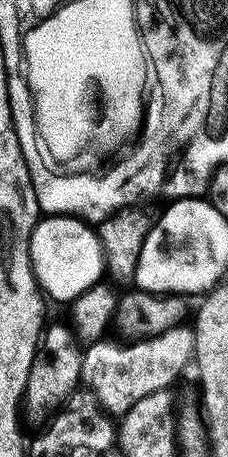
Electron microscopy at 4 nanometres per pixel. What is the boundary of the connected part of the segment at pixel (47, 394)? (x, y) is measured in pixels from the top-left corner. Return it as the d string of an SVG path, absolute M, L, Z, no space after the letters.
M49 324L42 333L42 348L32 360L28 382L22 398L22 413L32 421L47 422L65 404L64 400L81 384L84 354L78 344L78 338L67 324Z

